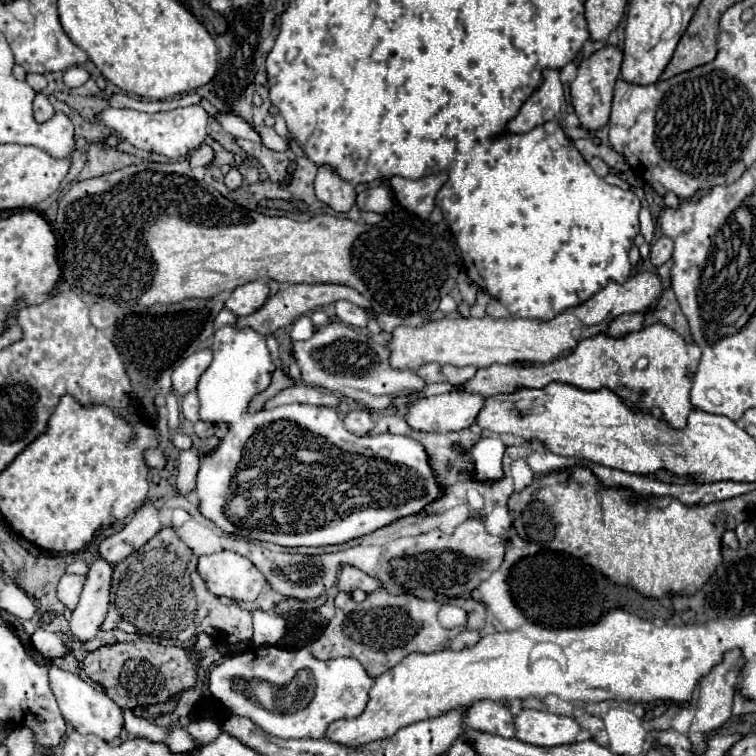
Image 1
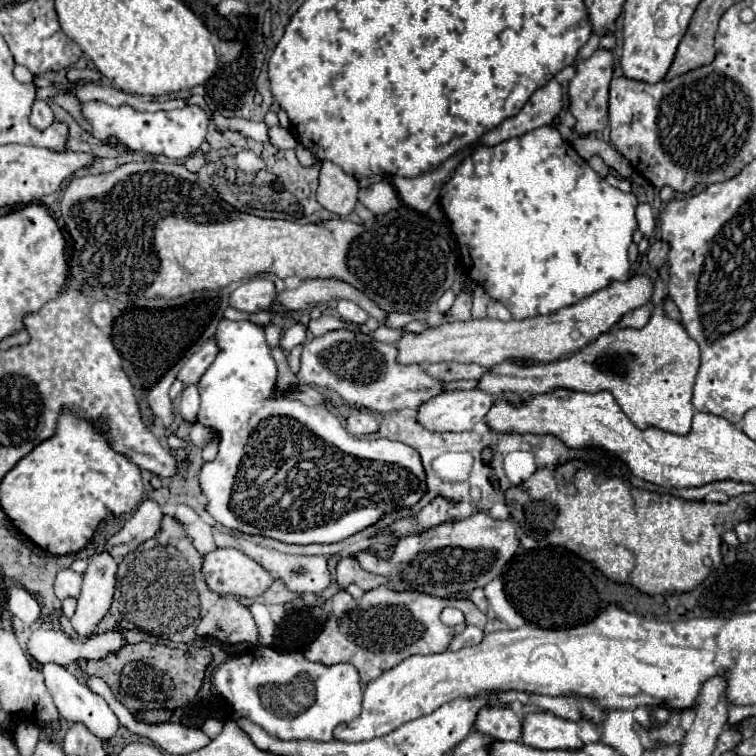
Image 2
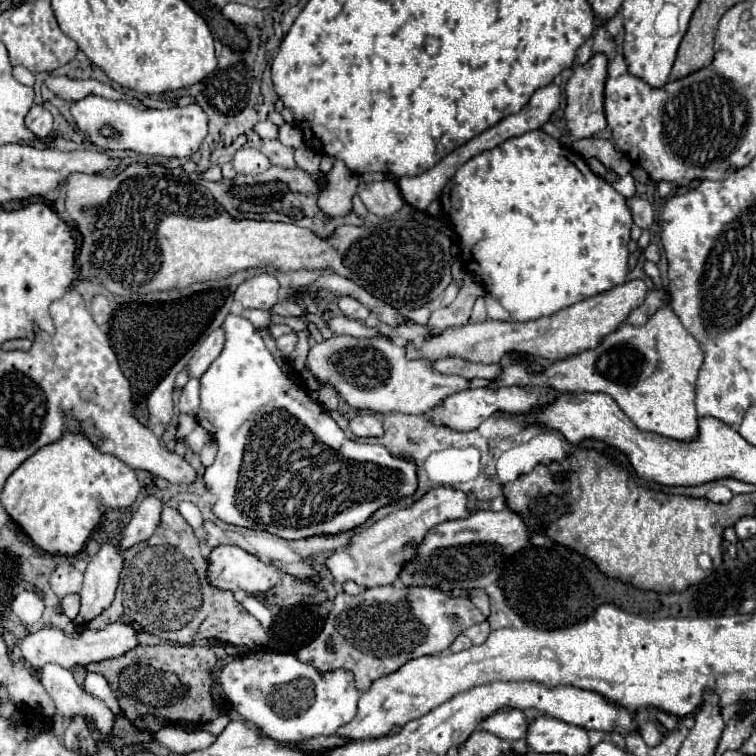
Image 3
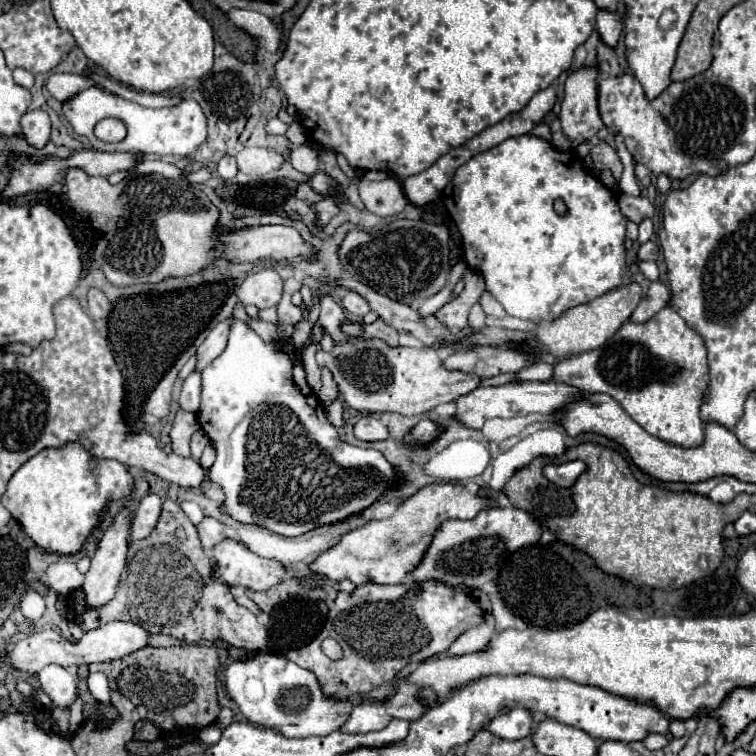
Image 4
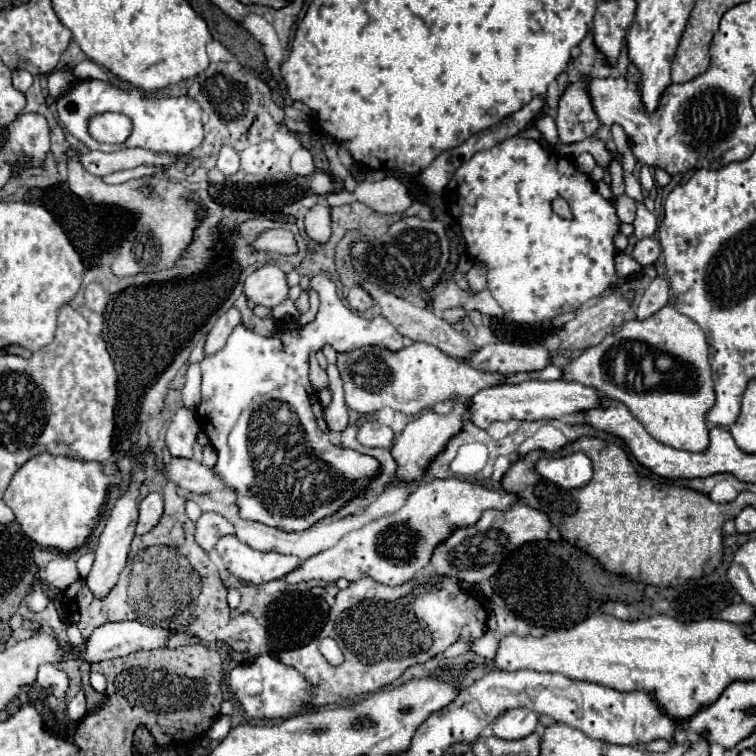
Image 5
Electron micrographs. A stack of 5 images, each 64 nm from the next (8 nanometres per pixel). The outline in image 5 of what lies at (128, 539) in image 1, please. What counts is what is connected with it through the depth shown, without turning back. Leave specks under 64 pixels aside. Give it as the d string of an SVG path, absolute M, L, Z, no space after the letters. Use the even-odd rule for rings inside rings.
M156 492L148 494L148 496L140 502L140 508L138 508L140 516L138 516L136 534L140 536L140 534L150 532L150 530L158 524L160 516L162 516L162 510L164 510L164 500L162 500L162 496L156 494Z

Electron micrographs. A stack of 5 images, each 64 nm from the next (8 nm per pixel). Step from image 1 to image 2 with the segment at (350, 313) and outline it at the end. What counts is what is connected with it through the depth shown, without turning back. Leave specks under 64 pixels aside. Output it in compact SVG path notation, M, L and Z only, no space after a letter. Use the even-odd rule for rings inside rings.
M340 300L336 310L344 322L352 322L356 326L362 326L368 320L368 314L358 304L354 304L350 300Z

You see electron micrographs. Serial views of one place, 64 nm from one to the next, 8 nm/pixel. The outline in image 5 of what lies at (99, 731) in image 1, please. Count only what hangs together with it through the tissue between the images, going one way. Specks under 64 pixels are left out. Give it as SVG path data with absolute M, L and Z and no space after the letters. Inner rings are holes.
M44 664L44 666L38 670L36 682L38 682L46 692L50 692L56 700L64 700L68 688L70 688L70 678L68 678L68 674L62 672L62 670L58 670L54 664Z

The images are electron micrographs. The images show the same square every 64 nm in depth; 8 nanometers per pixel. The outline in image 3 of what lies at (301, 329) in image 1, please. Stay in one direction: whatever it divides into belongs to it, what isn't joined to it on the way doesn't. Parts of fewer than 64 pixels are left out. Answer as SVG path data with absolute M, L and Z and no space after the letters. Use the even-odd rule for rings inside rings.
M290 332L290 334L284 334L282 338L278 338L278 340L276 340L276 346L280 348L280 352L282 352L284 356L288 356L288 354L294 350L296 342L298 342L296 332Z

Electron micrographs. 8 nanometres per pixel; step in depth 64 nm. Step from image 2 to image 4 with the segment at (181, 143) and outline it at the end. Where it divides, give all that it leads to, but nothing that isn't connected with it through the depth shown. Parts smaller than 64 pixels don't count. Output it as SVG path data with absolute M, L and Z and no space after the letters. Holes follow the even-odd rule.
M88 88L80 92L76 98L64 102L62 108L66 120L72 124L72 128L90 140L94 150L104 152L142 152L142 154L158 154L158 156L190 156L198 150L198 146L206 140L206 116L196 100L184 100L182 104L174 108L144 108L136 102L124 100L112 92L100 90L100 88ZM102 118L118 118L126 124L126 138L118 144L102 142L94 136L94 126Z

